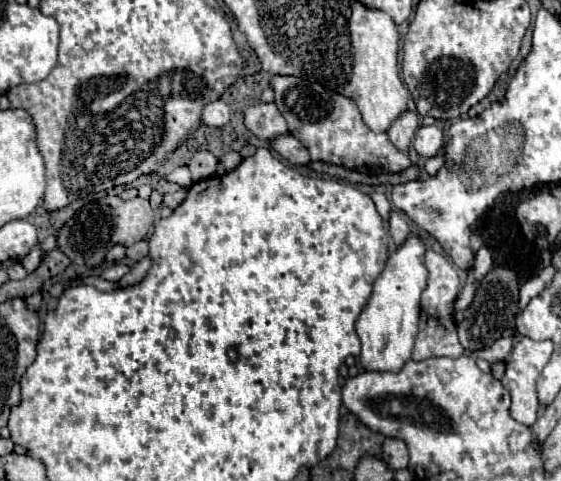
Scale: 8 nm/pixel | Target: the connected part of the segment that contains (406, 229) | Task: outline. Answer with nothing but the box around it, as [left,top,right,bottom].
[389,211,411,247]

